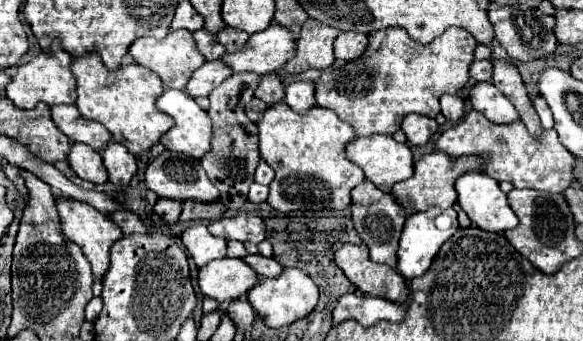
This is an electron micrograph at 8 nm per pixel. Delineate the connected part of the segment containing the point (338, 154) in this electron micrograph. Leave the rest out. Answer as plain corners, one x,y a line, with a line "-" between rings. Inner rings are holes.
274,103
264,111
256,127
260,157
276,173
268,195
268,203
276,211
344,209
350,205
350,191
364,181
364,173
344,155
344,145
354,137
354,131
336,113
314,105
306,115
298,115
286,103
-
288,179
298,183
282,183
-
304,179
316,179
320,183
306,183

